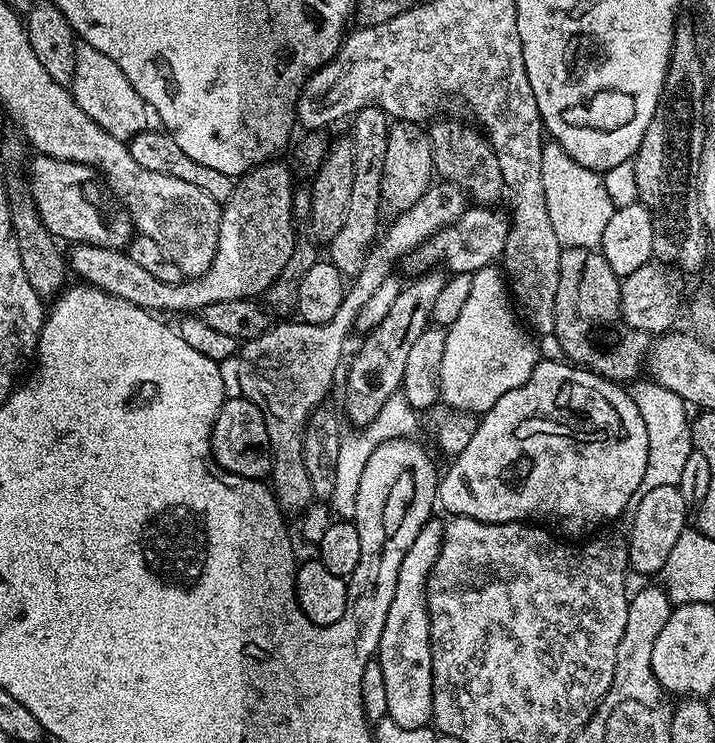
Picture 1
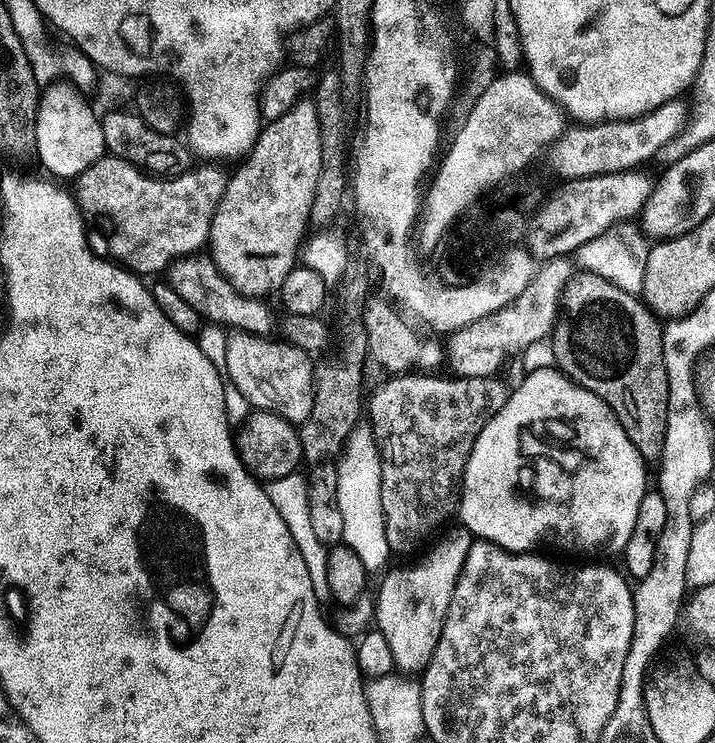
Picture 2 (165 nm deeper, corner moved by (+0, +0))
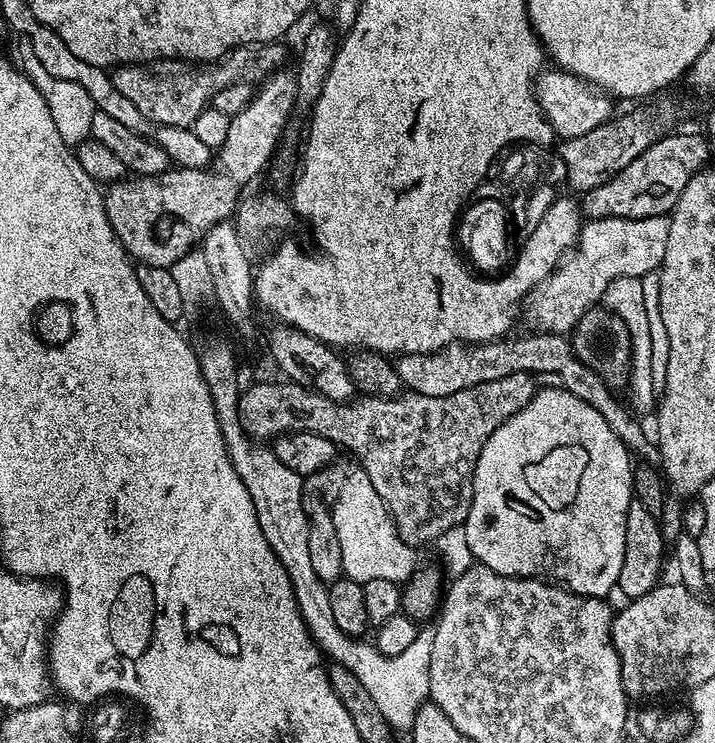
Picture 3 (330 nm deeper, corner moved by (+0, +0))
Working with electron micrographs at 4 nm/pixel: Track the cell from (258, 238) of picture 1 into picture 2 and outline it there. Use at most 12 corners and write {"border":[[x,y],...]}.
{"border":[[315,99],[261,127],[207,247],[243,296],[297,267],[322,170]]}

